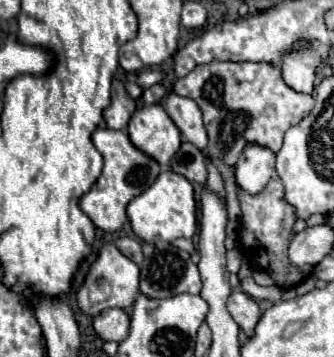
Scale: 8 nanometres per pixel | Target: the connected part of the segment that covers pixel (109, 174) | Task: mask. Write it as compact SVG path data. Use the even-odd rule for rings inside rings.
M100 127L92 133L94 147L104 157L104 169L98 181L92 185L88 193L80 197L80 209L92 219L92 223L104 231L118 231L128 219L126 219L126 205L140 193L144 193L158 177L160 165L132 145L126 131L114 131L108 127Z

